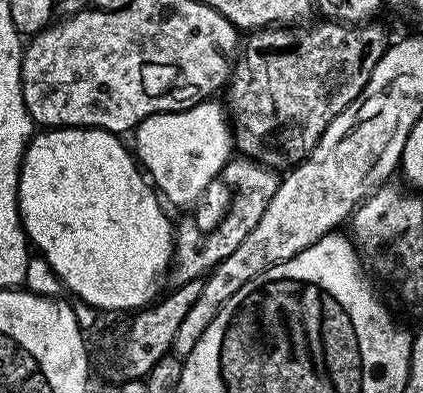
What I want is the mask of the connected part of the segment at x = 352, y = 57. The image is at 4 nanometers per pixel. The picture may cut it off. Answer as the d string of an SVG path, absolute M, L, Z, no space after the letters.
M320 20L304 28L262 28L244 39L227 83L227 110L235 123L235 146L244 157L285 172L300 164L319 144L327 124L363 92L375 64L385 55L385 30L377 24L346 24Z

